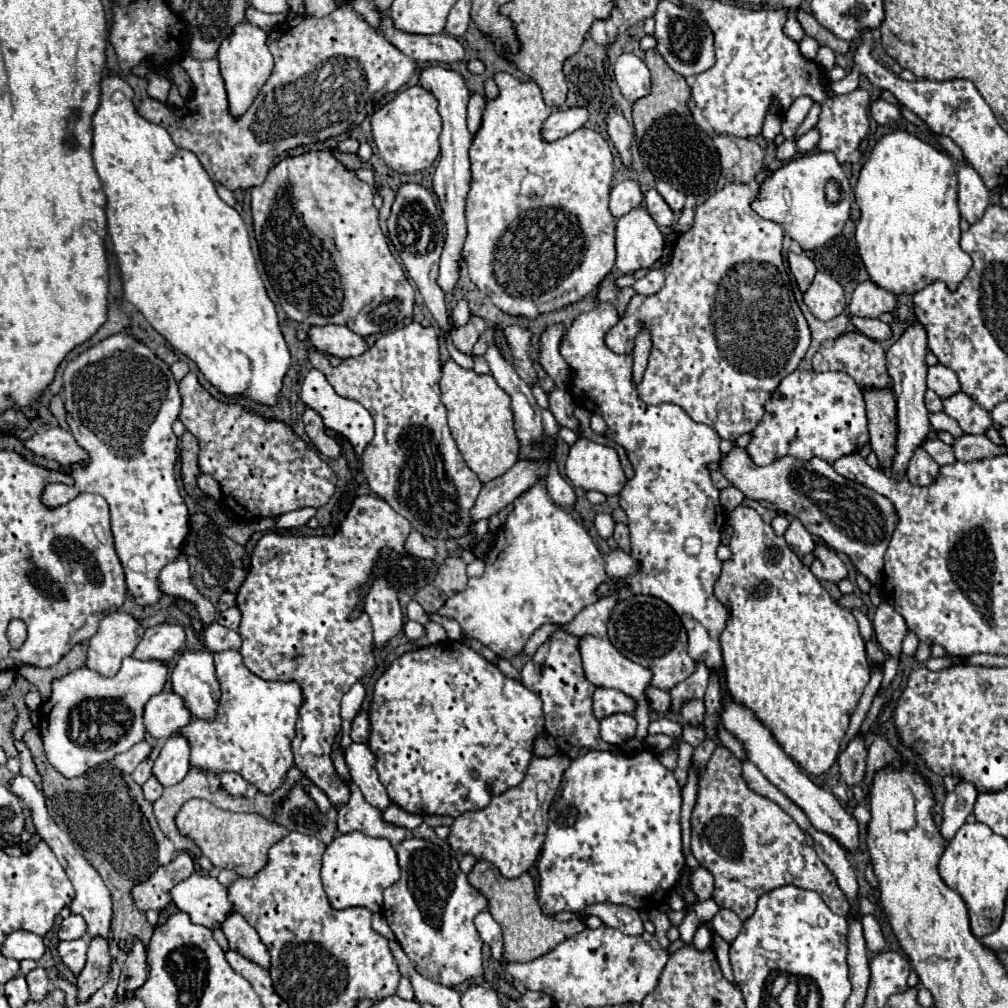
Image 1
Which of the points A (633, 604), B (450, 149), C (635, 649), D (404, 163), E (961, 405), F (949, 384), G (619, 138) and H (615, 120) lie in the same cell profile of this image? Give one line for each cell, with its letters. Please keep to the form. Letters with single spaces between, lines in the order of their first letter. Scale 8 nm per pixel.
A C
B
D
E
F
G H

